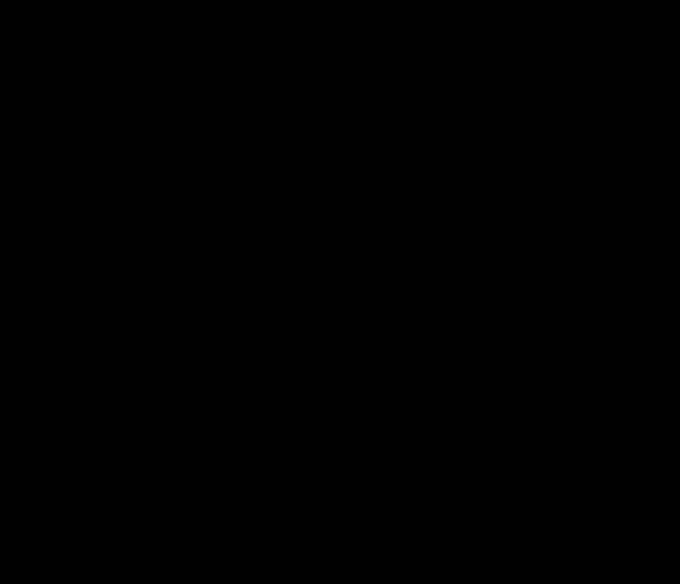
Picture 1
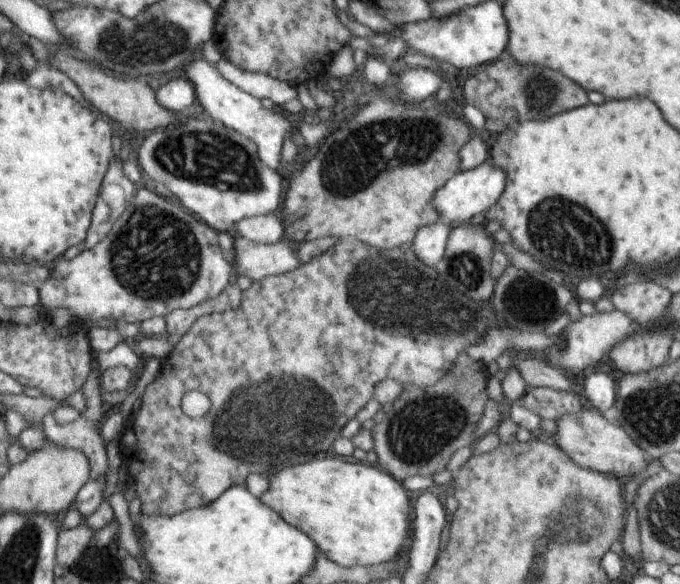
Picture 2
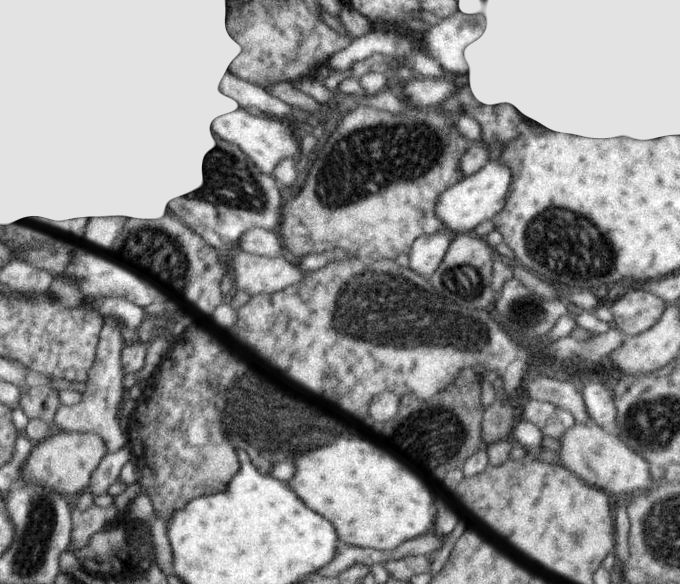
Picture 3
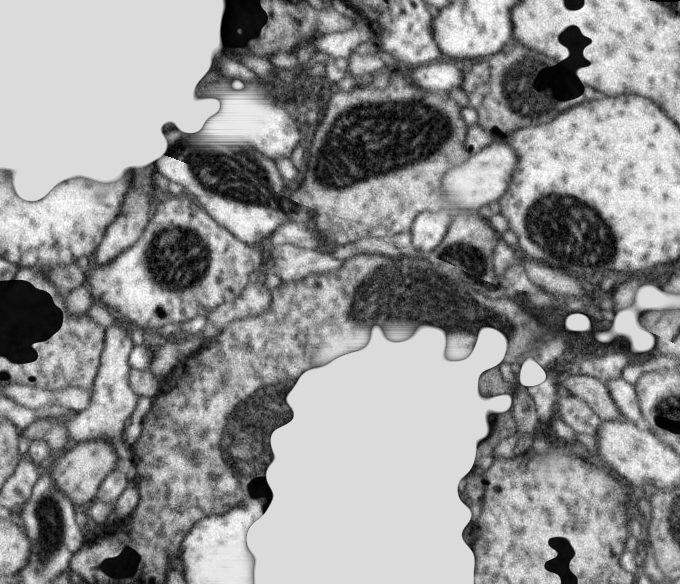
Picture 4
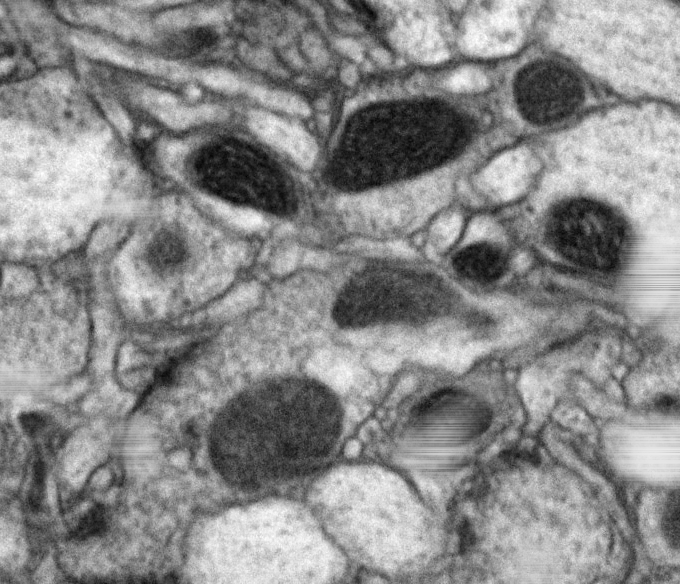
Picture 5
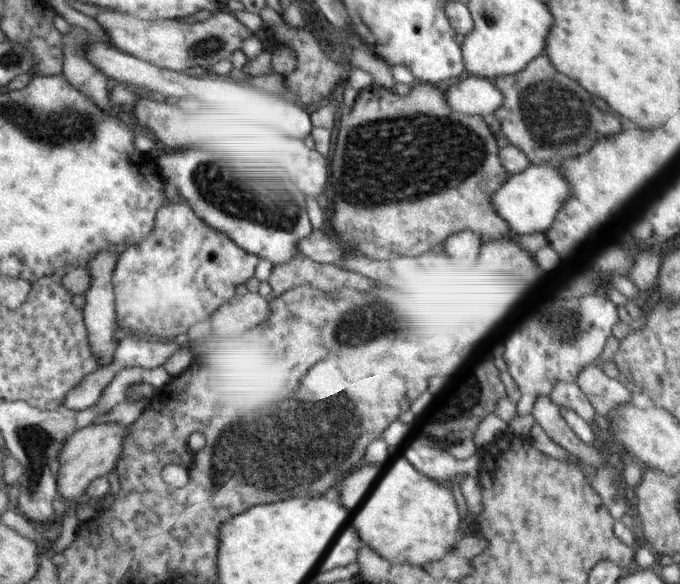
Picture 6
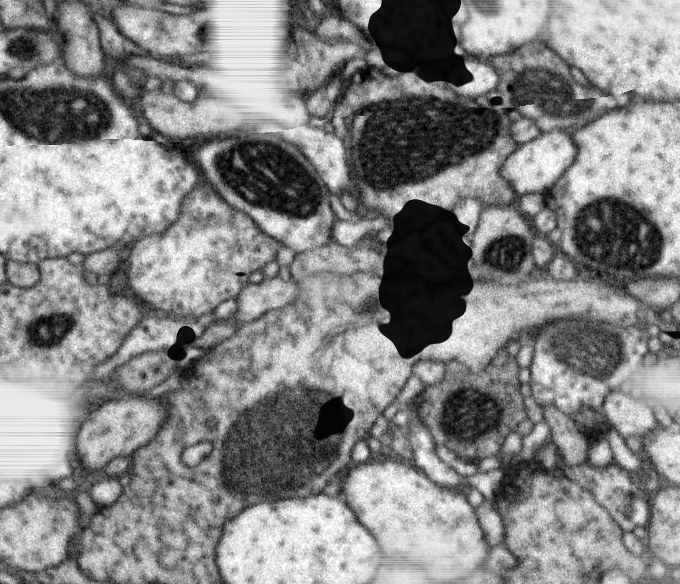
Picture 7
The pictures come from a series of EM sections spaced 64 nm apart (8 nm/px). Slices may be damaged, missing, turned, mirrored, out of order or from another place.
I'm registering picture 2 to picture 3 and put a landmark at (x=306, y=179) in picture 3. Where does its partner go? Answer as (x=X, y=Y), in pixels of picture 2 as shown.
(x=314, y=167)

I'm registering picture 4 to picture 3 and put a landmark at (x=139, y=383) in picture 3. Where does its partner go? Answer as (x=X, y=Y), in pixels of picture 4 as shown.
(x=141, y=405)

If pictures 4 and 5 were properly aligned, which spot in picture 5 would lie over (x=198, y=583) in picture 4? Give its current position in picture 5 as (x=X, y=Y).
(x=185, y=579)

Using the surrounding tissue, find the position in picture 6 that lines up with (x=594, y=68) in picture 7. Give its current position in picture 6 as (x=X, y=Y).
(x=607, y=85)

